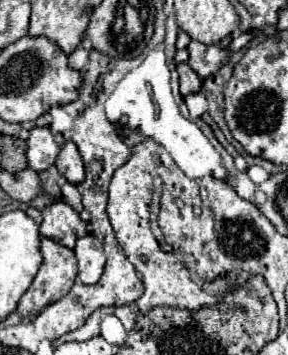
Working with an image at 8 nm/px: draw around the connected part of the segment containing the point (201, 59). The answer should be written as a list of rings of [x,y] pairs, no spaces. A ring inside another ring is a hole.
[[[254,30],[240,34],[238,38],[232,38],[232,42],[222,48],[218,44],[202,44],[198,40],[192,40],[188,44],[188,66],[198,74],[200,80],[206,80],[208,76],[216,74],[224,64],[228,64],[230,56],[240,50],[242,46],[246,46],[250,40],[254,38]]]

